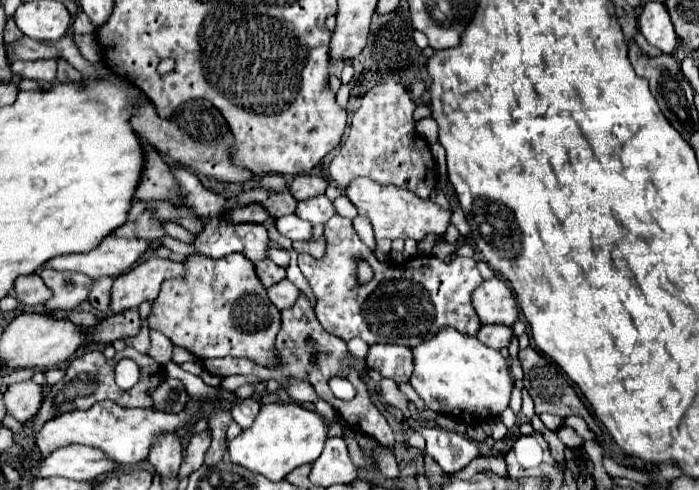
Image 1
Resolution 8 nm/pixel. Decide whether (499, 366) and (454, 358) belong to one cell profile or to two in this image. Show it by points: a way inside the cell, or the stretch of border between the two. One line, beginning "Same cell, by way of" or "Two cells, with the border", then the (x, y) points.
Same cell, by way of (468, 368)

